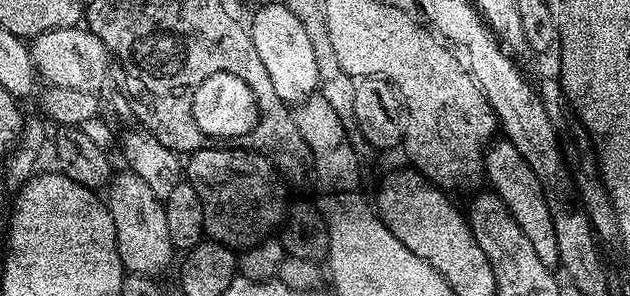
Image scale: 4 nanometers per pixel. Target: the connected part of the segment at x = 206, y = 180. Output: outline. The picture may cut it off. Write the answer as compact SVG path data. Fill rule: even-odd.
M206 145L187 159L187 182L202 205L204 234L226 245L249 245L260 240L281 218L286 218L283 180L264 155L248 149L228 151L228 146Z

